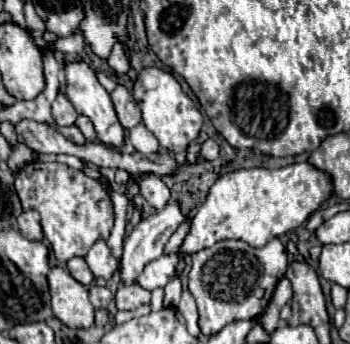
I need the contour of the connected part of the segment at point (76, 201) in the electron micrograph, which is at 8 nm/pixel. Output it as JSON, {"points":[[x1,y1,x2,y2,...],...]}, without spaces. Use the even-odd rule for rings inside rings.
{"points":[[34,160,16,172,16,192,22,200,24,210,34,208,40,212,44,238,50,242,58,262,68,262,74,256,84,256,98,238,106,240,110,236,114,226,110,196,98,180,84,176,80,170,58,162]]}

